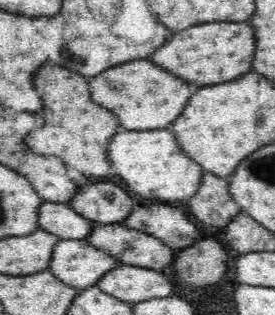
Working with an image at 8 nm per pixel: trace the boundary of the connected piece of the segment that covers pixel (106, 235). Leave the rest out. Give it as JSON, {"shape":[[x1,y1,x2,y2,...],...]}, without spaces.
{"shape":[[122,223,97,224,86,239,91,246,106,250,123,265,143,267,158,273,174,261,176,254,176,250,159,238]]}

